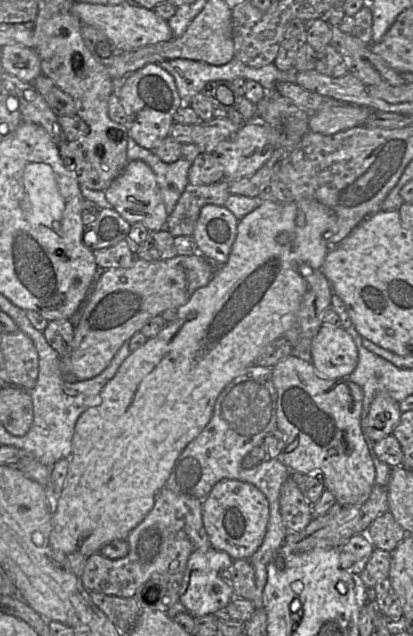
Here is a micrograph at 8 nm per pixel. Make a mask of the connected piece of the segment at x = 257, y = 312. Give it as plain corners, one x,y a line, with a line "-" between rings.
302,199
287,203
260,202
255,210
238,222
237,237
227,263
220,265
212,280
206,286
197,289
190,300
178,308
177,317
173,322
167,324
155,337
148,339
139,349
130,353
115,376
102,389
98,404
89,407
77,419
67,477
62,491
53,500
52,531
49,536
49,543
53,549
59,550
66,555
72,552
79,552
85,556
100,553
101,548
108,543
114,540
126,540
130,532
144,520
154,506
156,492
165,487
177,458
209,422
215,402
223,389
238,377
244,369
253,366
253,361
261,350
270,342
284,337
284,334
293,324
301,300
308,288
306,279
299,272
299,267
307,264
312,269
321,269
330,250
328,238
337,230
337,217
334,212
314,199

